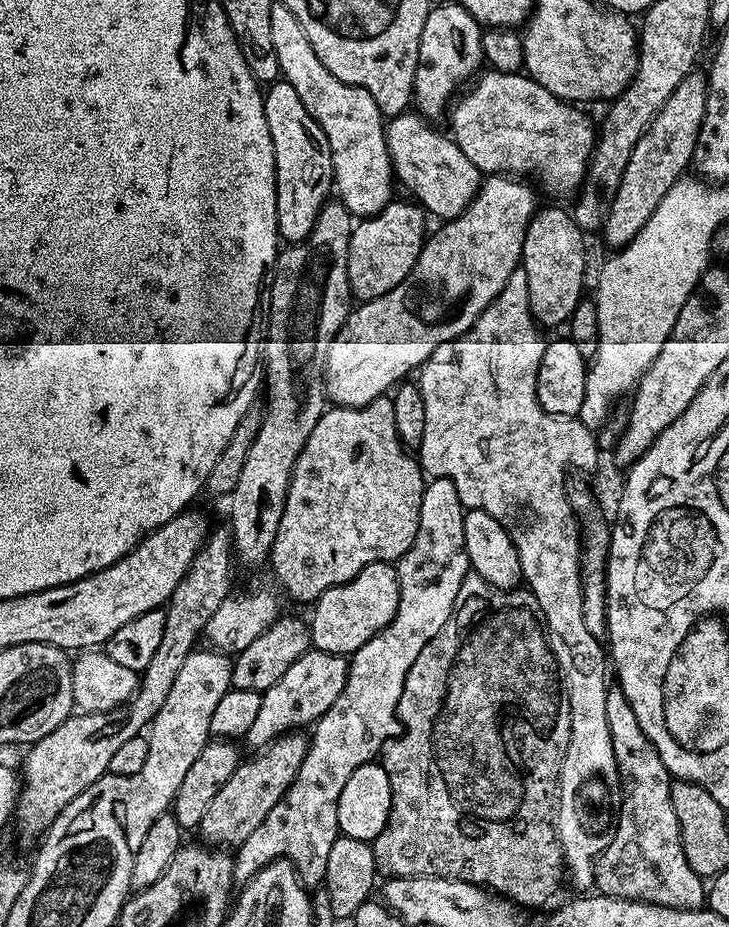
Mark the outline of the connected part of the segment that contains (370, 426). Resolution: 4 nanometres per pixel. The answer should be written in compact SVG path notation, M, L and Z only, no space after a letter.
M387 395L379 396L374 402L370 402L361 408L341 408L339 406L329 407L318 418L318 426L310 430L310 438L306 446L298 454L292 471L292 481L288 487L286 498L286 510L282 514L282 522L278 526L278 534L274 538L274 546L270 557L270 568L276 571L276 580L296 600L308 600L315 602L326 590L334 586L352 580L366 566L370 566L379 560L395 562L410 550L414 542L414 534L418 534L418 518L422 510L422 494L426 483L426 473L420 467L419 459L409 449L405 448L398 436L398 429L394 422L394 406Z

